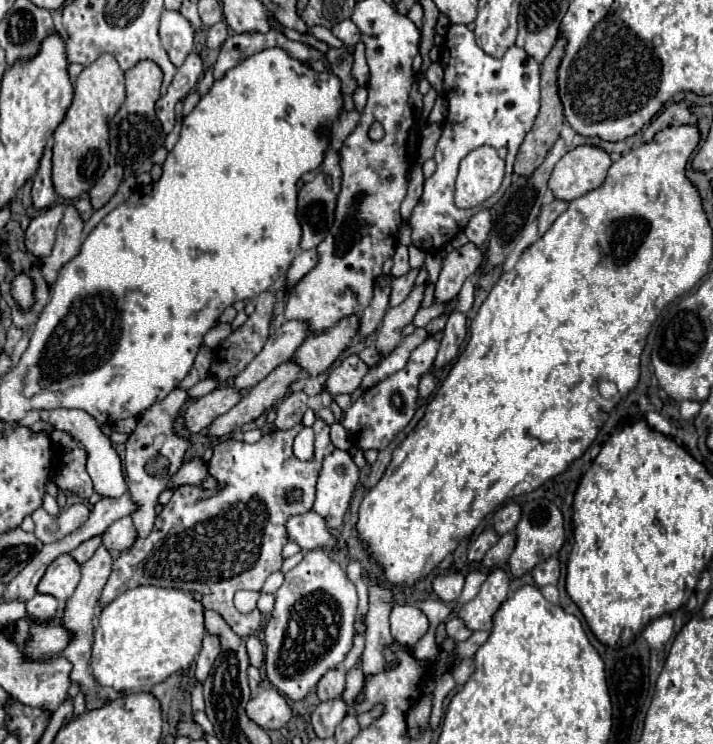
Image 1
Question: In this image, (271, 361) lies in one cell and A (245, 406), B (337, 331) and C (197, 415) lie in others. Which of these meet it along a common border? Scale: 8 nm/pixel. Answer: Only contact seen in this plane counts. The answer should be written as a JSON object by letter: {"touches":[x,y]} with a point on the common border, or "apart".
{"A":{"touches":[267,375]},"B":{"touches":[299,346]},"C":{"touches":[236,388]}}

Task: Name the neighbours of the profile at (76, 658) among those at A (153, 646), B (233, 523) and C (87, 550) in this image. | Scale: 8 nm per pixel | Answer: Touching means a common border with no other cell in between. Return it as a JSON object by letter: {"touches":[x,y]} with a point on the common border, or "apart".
{"A":{"touches":[90,669]},"B":{"touches":[105,583]},"C":{"touches":[92,554]}}

